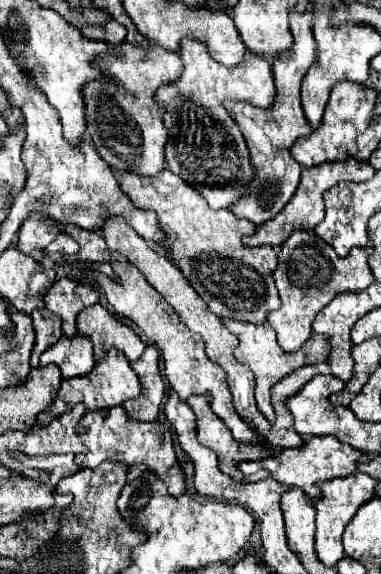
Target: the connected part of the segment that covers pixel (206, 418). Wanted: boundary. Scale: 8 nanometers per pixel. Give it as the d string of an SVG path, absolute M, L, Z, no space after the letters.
M189 397L187 405L197 415L197 437L203 445L211 447L217 453L219 469L235 481L243 481L243 473L239 471L239 463L243 461L259 461L269 457L271 449L263 445L241 445L233 441L225 423L211 411L209 397Z

